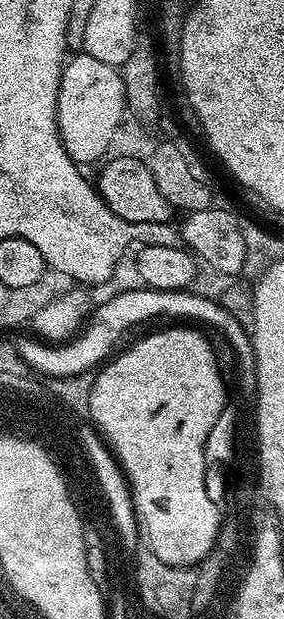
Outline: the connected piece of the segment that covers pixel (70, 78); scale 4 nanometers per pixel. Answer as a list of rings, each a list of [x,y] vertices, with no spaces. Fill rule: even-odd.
[[[82,53],[72,54],[66,60],[59,82],[57,121],[65,153],[69,153],[74,163],[86,165],[94,159],[102,160],[108,154],[109,141],[113,131],[125,119],[126,106],[122,77],[116,68]]]

